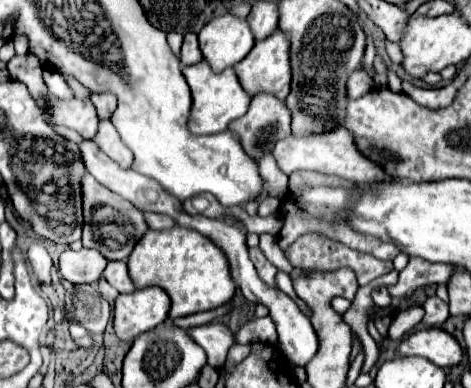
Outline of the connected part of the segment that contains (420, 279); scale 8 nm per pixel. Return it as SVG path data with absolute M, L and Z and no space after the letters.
M409 256L407 266L399 272L399 282L389 286L389 294L393 298L401 298L405 294L413 294L413 290L429 284L445 284L447 278L453 274L451 264L431 264L423 258Z

